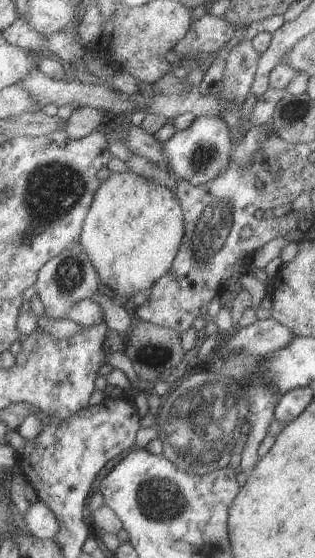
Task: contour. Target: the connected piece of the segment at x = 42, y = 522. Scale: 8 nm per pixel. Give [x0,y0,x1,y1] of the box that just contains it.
[24,498,60,539]

